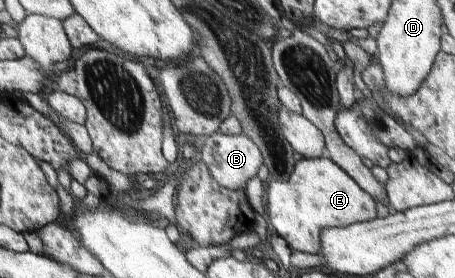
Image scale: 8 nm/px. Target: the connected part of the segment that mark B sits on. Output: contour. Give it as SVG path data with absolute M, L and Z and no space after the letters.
M219 131L213 136L207 136L201 153L203 163L210 165L215 170L215 177L220 179L219 183L230 190L243 189L247 186L247 181L257 175L259 167L264 164L262 150L250 137L241 133L239 135L225 135Z

